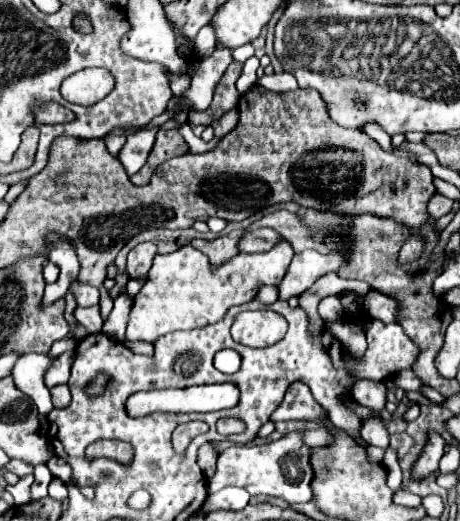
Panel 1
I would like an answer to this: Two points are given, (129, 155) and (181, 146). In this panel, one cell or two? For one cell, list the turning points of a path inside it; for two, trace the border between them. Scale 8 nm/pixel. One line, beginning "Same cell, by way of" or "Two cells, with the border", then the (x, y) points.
Two cells, with the border (129, 176), (137, 174), (144, 167), (156, 142), (156, 136), (161, 129)

